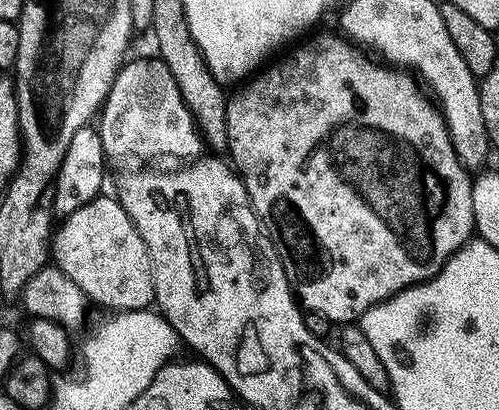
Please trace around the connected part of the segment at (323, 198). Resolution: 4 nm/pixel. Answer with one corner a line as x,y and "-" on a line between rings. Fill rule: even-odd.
311,33
302,40
307,42
299,41
297,43
299,46
295,50
287,49
278,56
283,58
275,57
265,68
259,69
253,76
245,79
235,89
239,90
234,95
231,93
227,97
226,150
233,169
248,192
248,200
254,209
254,215
262,223
263,231
269,238
270,245
274,247
275,254
278,255
282,271
290,281
290,289
293,290
295,299
306,310
320,312
320,316
324,316
327,323
357,323
374,305
388,301
401,290
408,289
409,286
419,286
439,274
442,265
460,247
471,241
474,234
472,178
456,156
456,148
450,139
441,110
424,93
415,75
367,56
341,33
318,33

